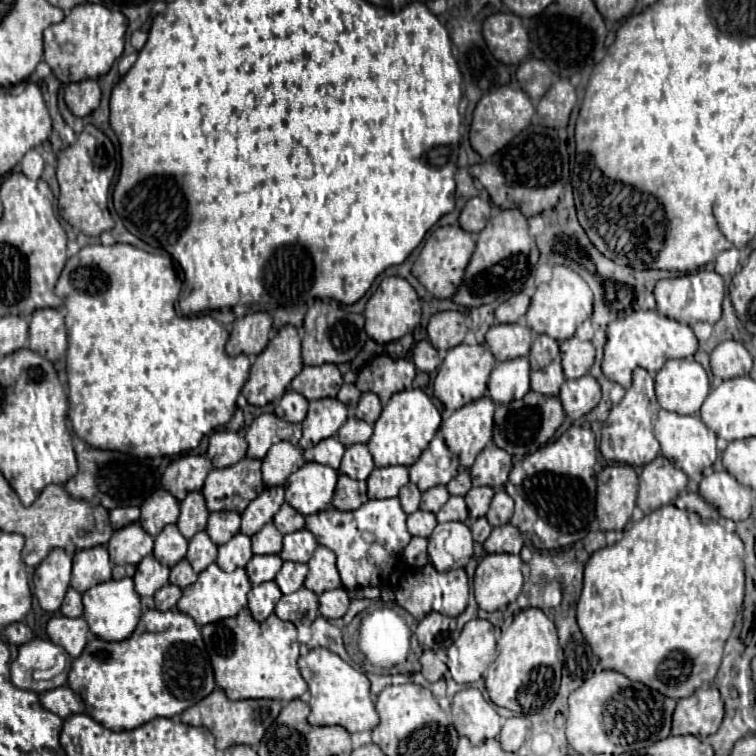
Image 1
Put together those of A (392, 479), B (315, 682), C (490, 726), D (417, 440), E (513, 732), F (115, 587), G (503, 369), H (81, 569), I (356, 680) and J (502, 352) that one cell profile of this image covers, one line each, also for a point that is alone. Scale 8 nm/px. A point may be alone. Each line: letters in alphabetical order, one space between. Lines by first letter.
A
B I
C
D
E
F
G
H
J

